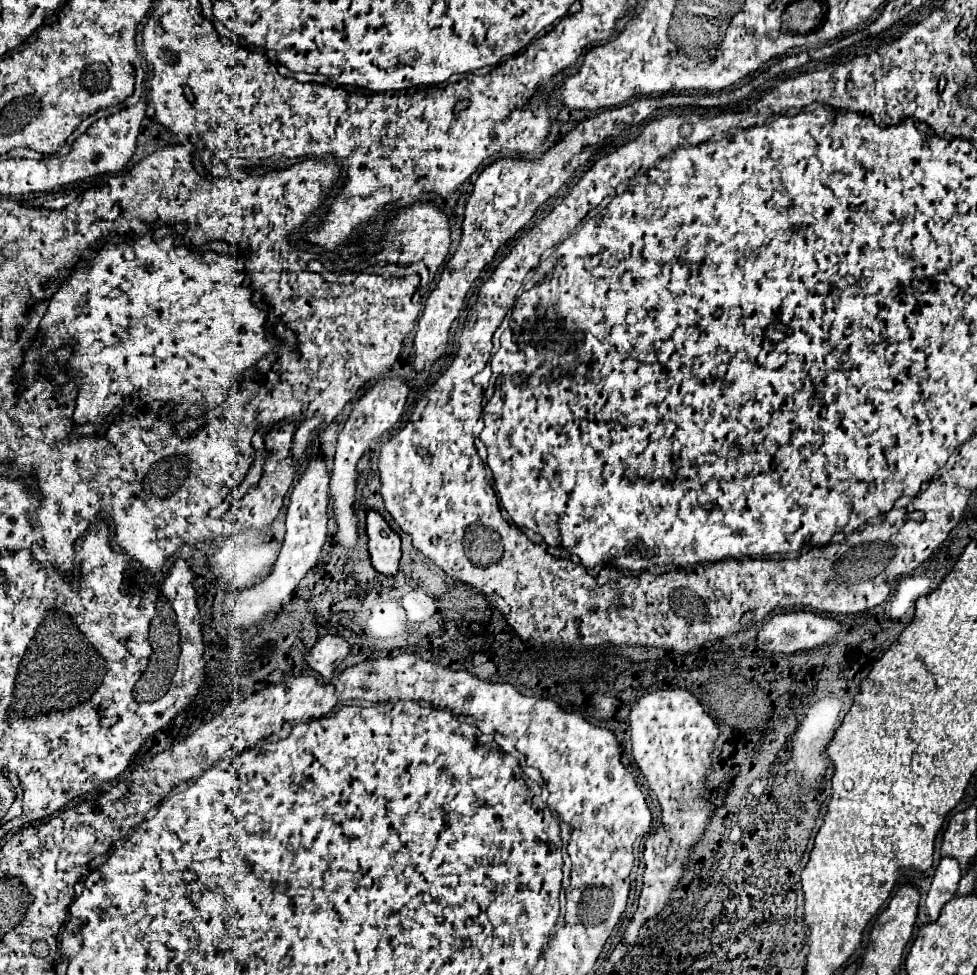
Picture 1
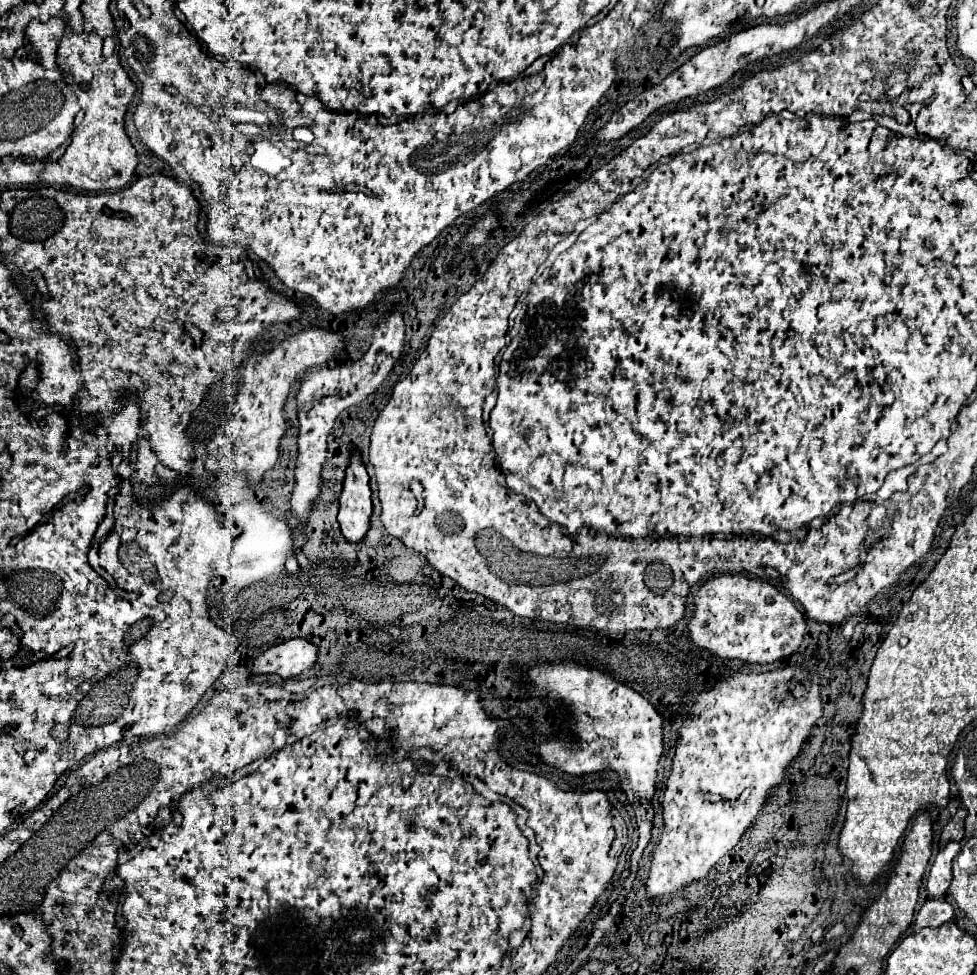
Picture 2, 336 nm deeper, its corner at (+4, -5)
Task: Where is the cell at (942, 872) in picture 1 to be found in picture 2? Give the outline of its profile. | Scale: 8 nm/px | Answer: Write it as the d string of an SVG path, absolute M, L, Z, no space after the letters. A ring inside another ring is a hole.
M948 843L934 859L934 865L928 873L928 879L926 879L926 889L932 897L944 897L948 893L948 887L950 887L950 881L952 881L952 871L950 871L950 865L952 865L952 859L956 857L960 845L958 843Z

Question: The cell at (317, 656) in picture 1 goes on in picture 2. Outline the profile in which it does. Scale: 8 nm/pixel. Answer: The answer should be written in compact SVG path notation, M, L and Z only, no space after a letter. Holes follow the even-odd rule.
M290 639L266 649L252 667L252 673L276 673L282 679L298 677L314 667L318 647L306 639Z

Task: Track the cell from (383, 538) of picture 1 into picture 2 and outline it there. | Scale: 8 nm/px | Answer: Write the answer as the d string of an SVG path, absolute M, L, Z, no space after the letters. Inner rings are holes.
M354 453L346 469L346 479L340 495L338 523L342 535L350 543L360 543L370 529L370 517L372 517L372 501L370 501L368 473L364 469L360 455Z

